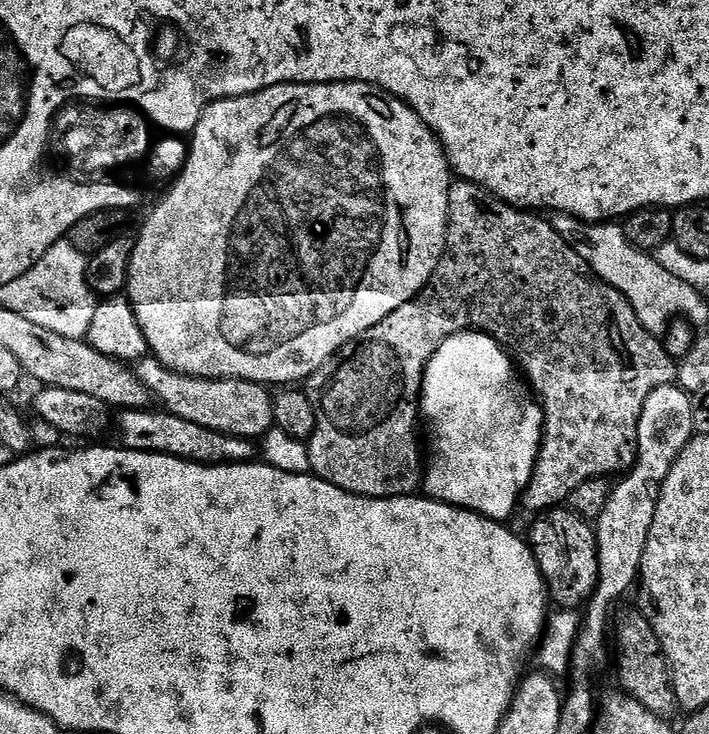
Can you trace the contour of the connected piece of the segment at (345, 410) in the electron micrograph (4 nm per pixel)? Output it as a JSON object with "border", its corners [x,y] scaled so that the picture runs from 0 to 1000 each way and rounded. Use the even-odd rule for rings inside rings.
{"border":[[[664,248],[639,249],[638,257],[632,260],[632,327],[626,331],[626,349],[612,368],[612,373],[604,380],[604,388],[594,395],[592,402],[568,414],[561,422],[556,422],[556,428],[546,431],[528,448],[529,456],[523,460],[509,460],[484,475],[482,484],[472,492],[474,503],[464,512],[464,503],[454,500],[432,519],[432,535],[441,550],[443,569],[446,571],[446,583],[432,601],[437,635],[444,647],[494,673],[520,676],[523,681],[546,681],[550,676],[583,674],[595,659],[595,621],[592,627],[592,605],[587,601],[585,589],[592,525],[598,522],[598,501],[629,460],[661,450],[683,452],[688,458],[694,458],[719,481],[724,492],[736,503],[738,516],[748,525],[762,554],[767,557],[767,599],[762,605],[762,617],[756,625],[753,646],[748,651],[745,663],[739,668],[738,691],[745,691],[748,696],[753,698],[752,700],[772,699],[774,695],[794,688],[801,676],[810,673],[810,668],[815,668],[815,662],[821,662],[821,657],[863,651],[867,643],[880,646],[890,639],[898,623],[900,578],[906,568],[906,556],[911,549],[911,542],[917,541],[917,534],[925,527],[955,522],[955,492],[952,489],[948,492],[942,486],[941,477],[925,465],[929,462],[904,444],[886,407],[872,395],[862,392],[859,387],[842,381],[831,371],[829,361],[821,357],[821,351],[815,351],[805,331],[797,327],[787,315],[786,307],[783,304],[772,305],[766,297],[769,298],[766,293],[757,292],[755,287],[735,286],[711,277],[709,272],[690,270]]]}

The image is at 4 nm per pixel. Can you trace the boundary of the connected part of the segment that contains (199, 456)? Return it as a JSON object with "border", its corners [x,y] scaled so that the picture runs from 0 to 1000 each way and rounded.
{"border":[[[197,557],[168,563],[168,604],[173,609],[206,619],[244,621],[252,627],[275,627],[279,632],[348,632],[362,625],[364,610],[354,599],[343,599],[340,594],[315,594],[230,559],[214,560]]]}

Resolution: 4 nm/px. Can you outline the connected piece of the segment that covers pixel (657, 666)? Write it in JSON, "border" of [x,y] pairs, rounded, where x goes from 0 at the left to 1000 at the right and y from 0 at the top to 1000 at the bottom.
{"border":[[[896,831],[874,850],[874,857],[866,861],[866,883],[874,887],[869,899],[869,916],[874,920],[874,932],[884,947],[893,948],[917,973],[935,978],[948,978],[956,970],[953,947],[948,939],[948,918],[942,903],[931,890],[928,864],[922,864],[920,849],[908,841],[907,832]]]}

